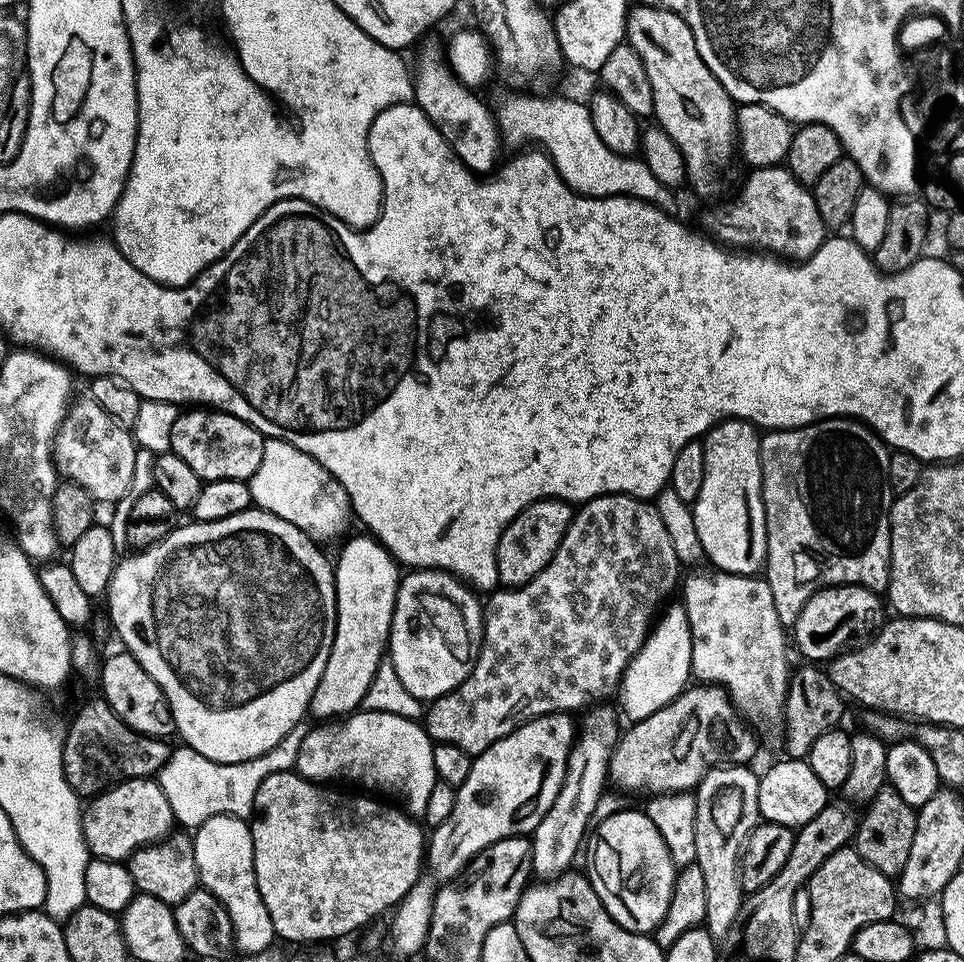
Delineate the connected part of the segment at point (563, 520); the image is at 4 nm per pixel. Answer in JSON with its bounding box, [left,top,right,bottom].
[496,499,574,588]

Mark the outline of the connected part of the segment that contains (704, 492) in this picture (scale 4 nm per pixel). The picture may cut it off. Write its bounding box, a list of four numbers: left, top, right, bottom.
[691,419,762,570]

